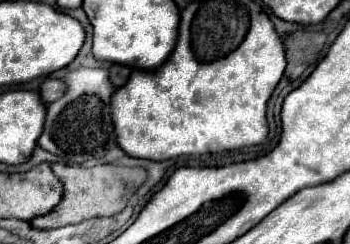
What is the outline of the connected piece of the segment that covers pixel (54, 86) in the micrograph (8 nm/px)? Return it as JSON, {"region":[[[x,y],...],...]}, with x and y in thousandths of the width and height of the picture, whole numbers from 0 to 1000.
{"region":[[[131,320],[114,352],[114,393],[126,402],[131,426],[177,402],[189,377],[189,344],[177,328],[154,328],[154,320]]]}

